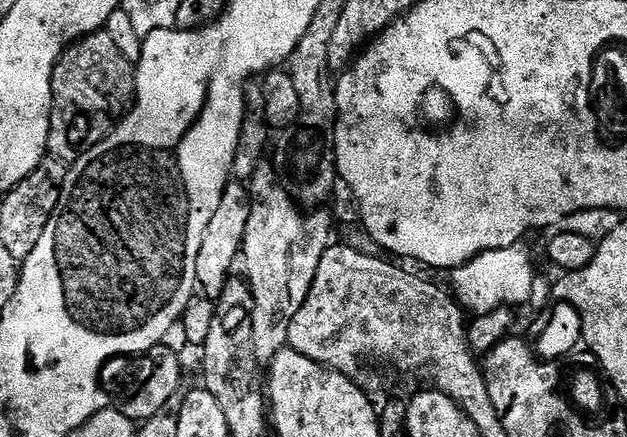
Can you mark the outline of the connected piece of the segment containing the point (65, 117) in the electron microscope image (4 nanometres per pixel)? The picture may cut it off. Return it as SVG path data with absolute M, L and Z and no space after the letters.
M105 31L81 37L65 49L52 76L52 114L48 132L48 153L65 163L102 143L128 116L136 100L136 70L118 51Z

